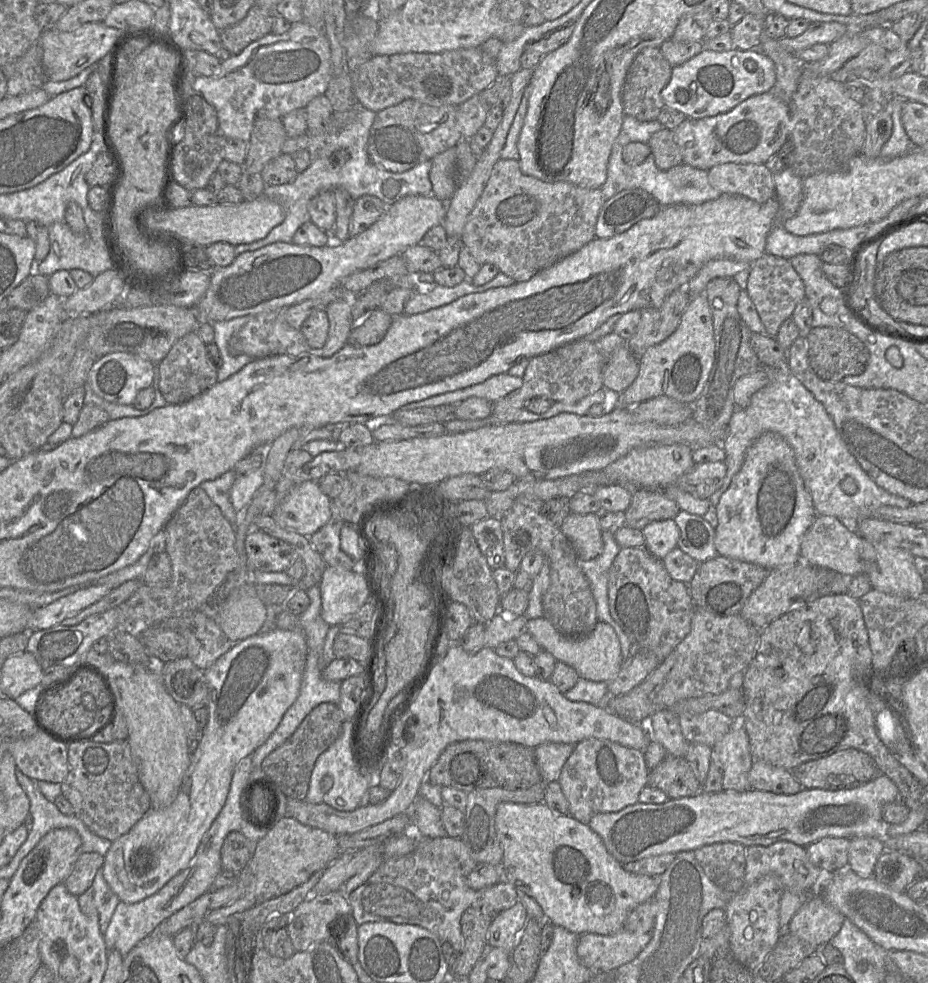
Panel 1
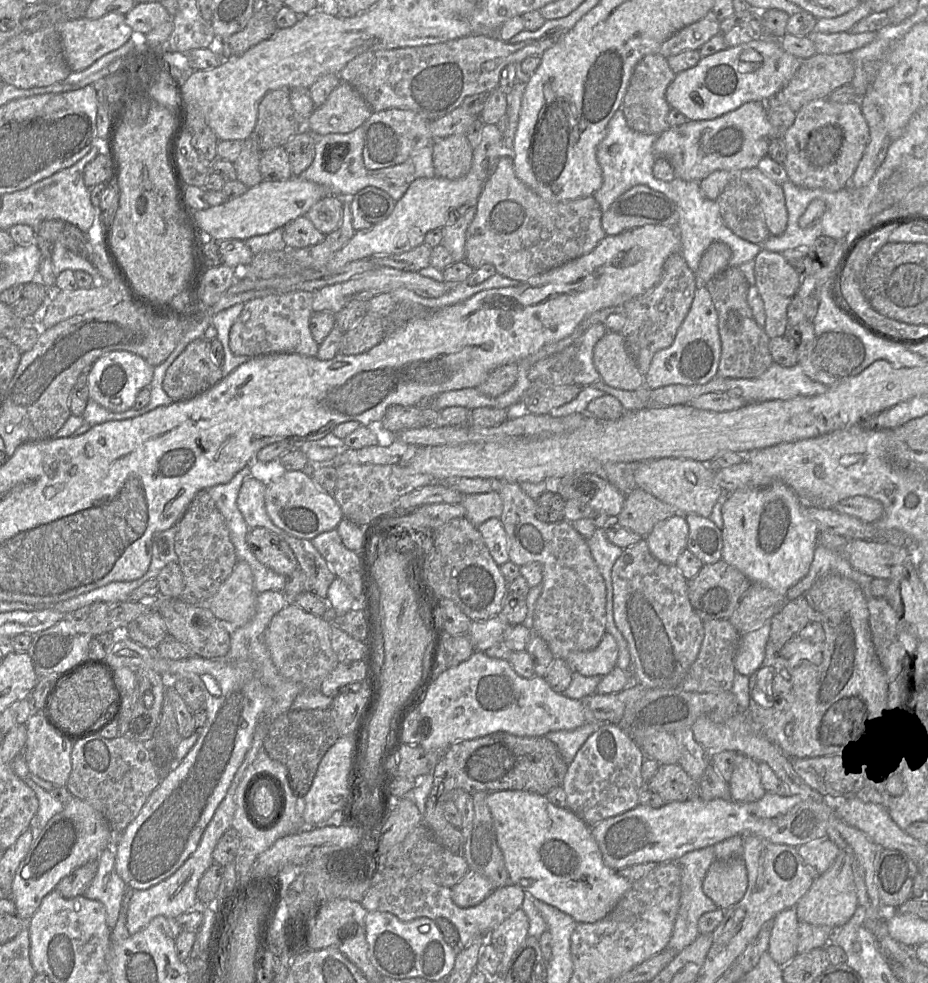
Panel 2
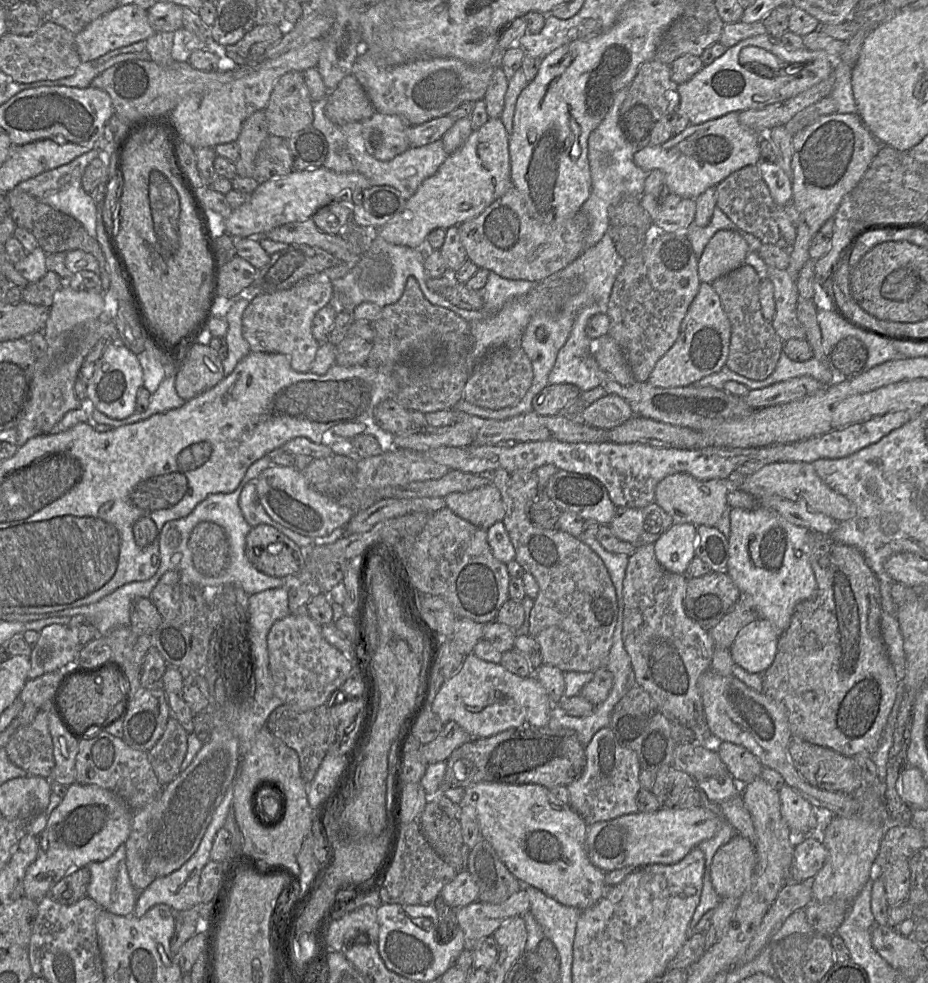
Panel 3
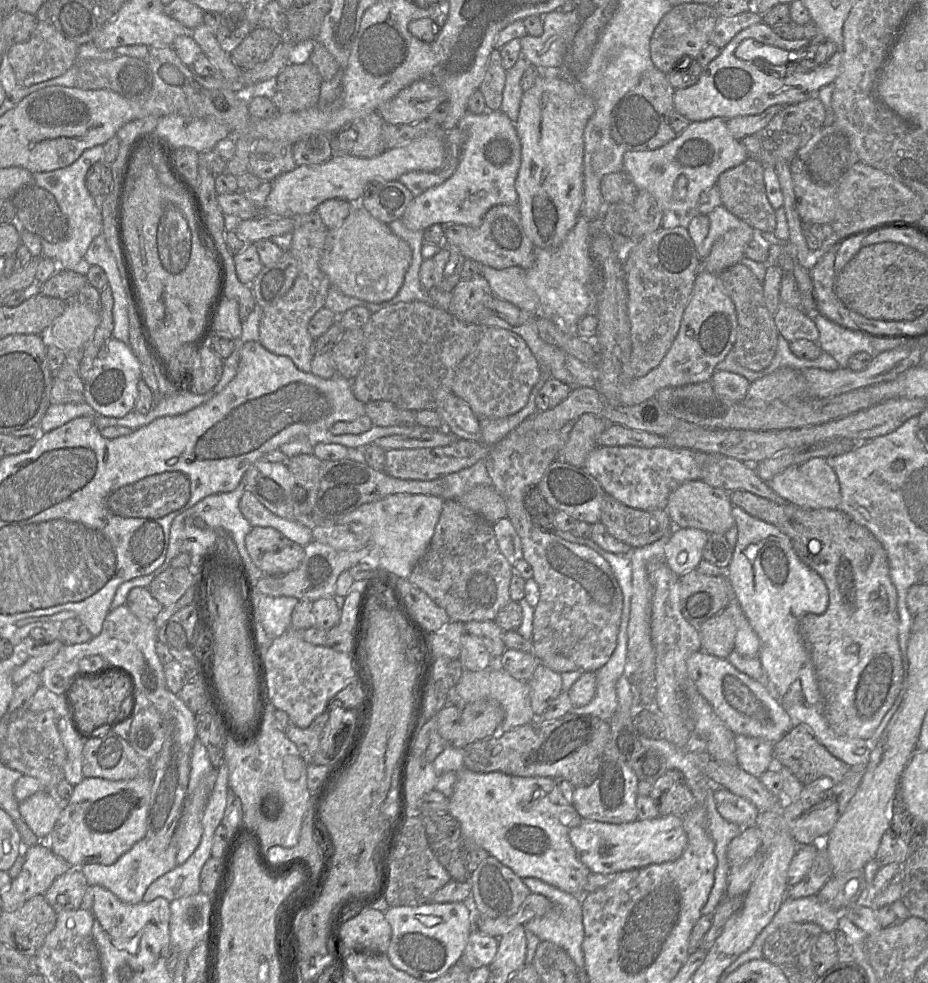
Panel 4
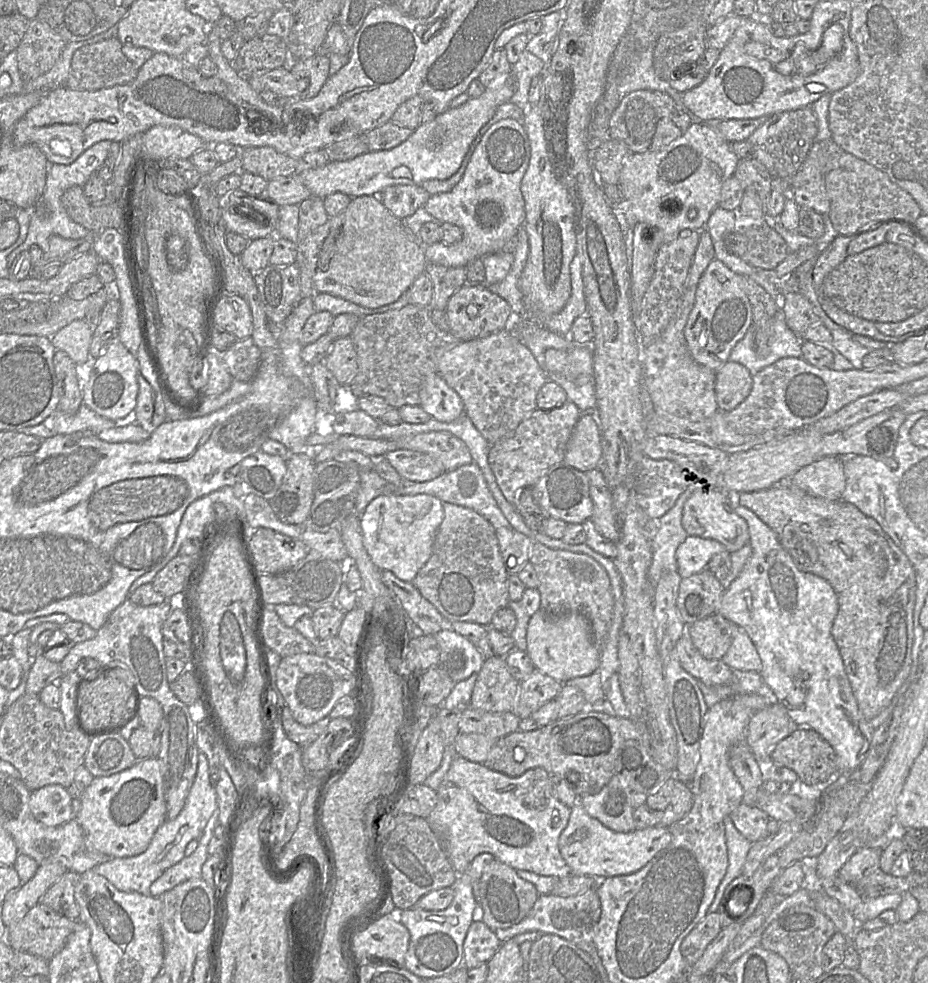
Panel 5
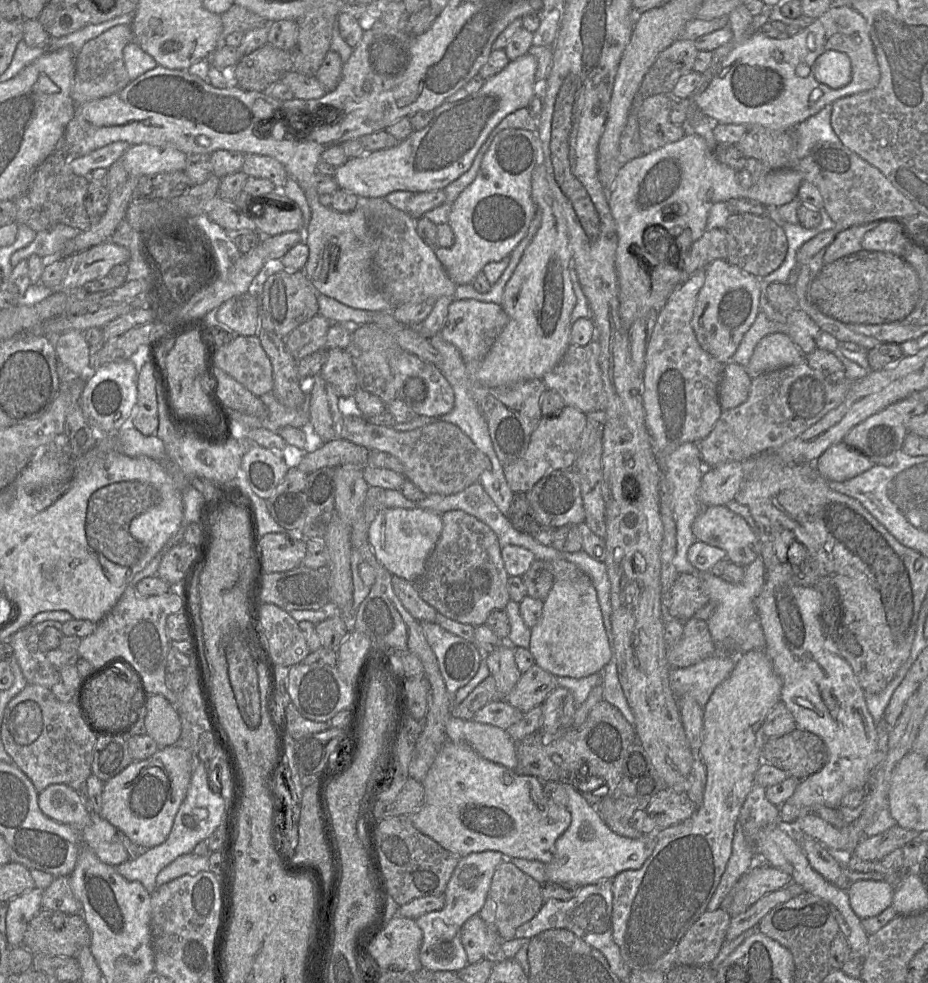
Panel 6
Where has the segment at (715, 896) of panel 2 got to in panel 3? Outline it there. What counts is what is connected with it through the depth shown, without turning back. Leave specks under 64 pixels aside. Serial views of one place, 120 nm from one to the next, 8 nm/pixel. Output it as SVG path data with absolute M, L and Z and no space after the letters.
M741 834L716 852L710 878L721 899L739 900L744 895L752 883L756 862L755 844Z

